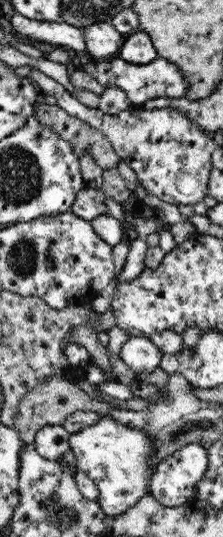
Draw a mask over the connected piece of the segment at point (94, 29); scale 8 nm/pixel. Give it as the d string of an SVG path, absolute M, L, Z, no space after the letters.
M98 23L82 30L87 54L93 62L107 61L118 56L120 47L126 39L112 23Z

